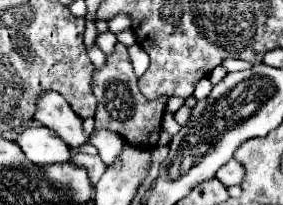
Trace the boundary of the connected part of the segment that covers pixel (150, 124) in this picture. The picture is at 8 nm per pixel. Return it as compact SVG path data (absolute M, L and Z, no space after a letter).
M117 43L113 55L107 57L105 67L93 73L93 93L99 103L95 113L95 131L107 129L107 131L119 133L125 139L125 143L139 145L143 149L153 149L157 145L159 133L161 133L161 121L163 121L169 97L157 97L149 101L141 95L141 91L137 89L137 75L131 67L125 45Z

